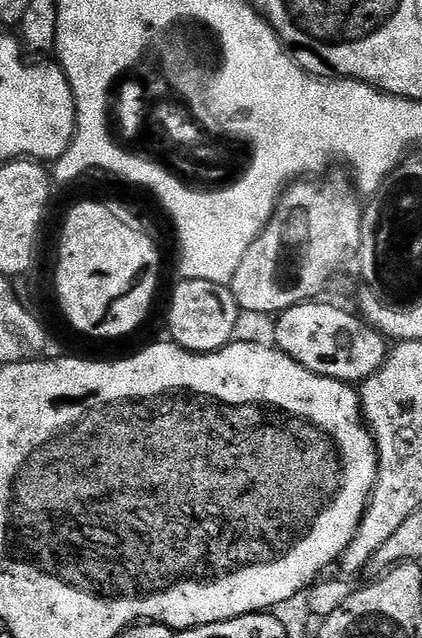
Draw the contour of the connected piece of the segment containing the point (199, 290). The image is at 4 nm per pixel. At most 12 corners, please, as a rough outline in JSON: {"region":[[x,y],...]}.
{"region":[[179,281],[171,343],[217,352],[233,343],[240,307],[227,284]]}

